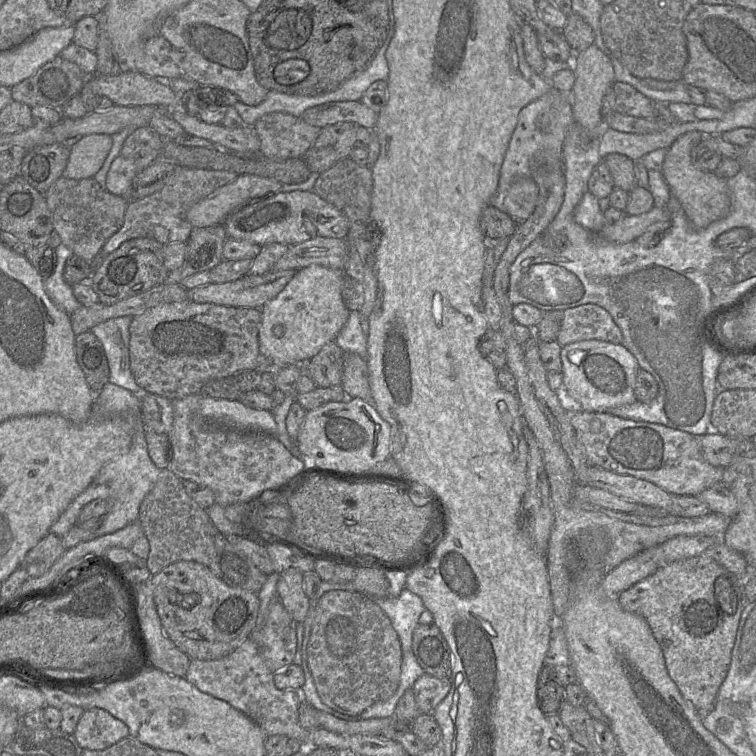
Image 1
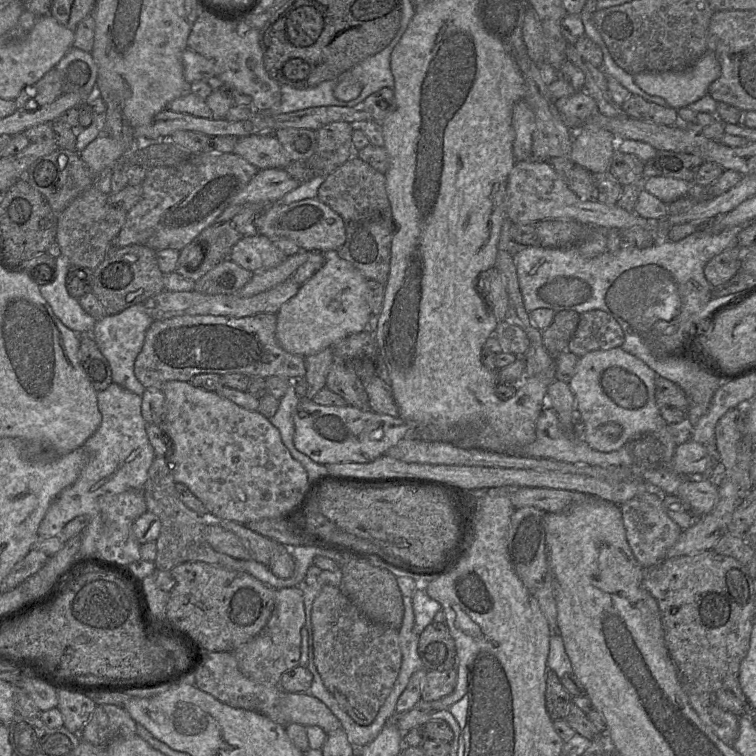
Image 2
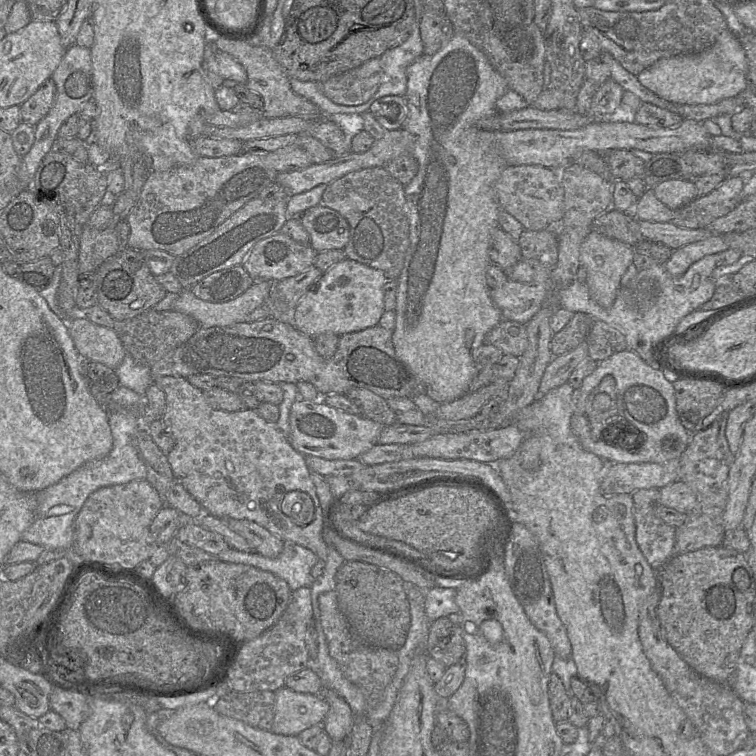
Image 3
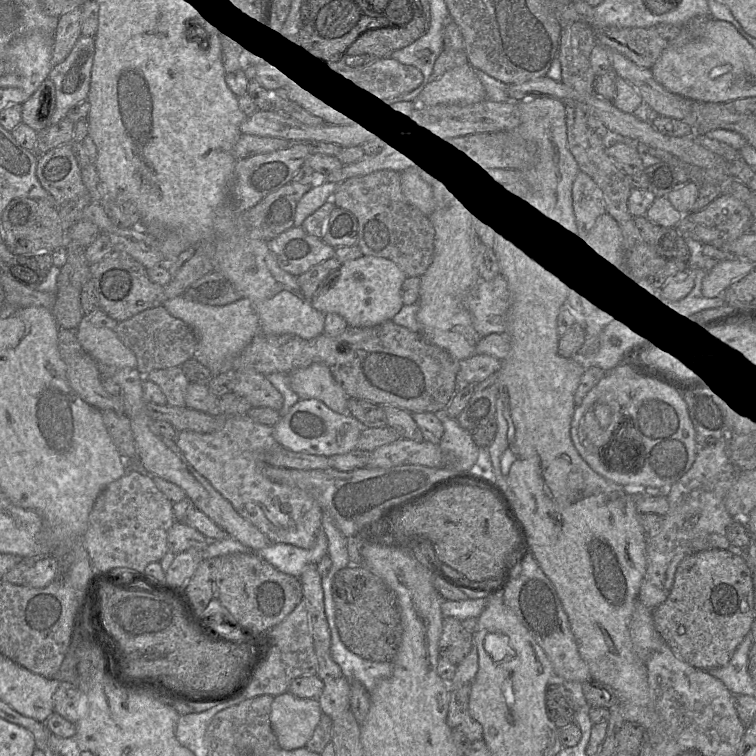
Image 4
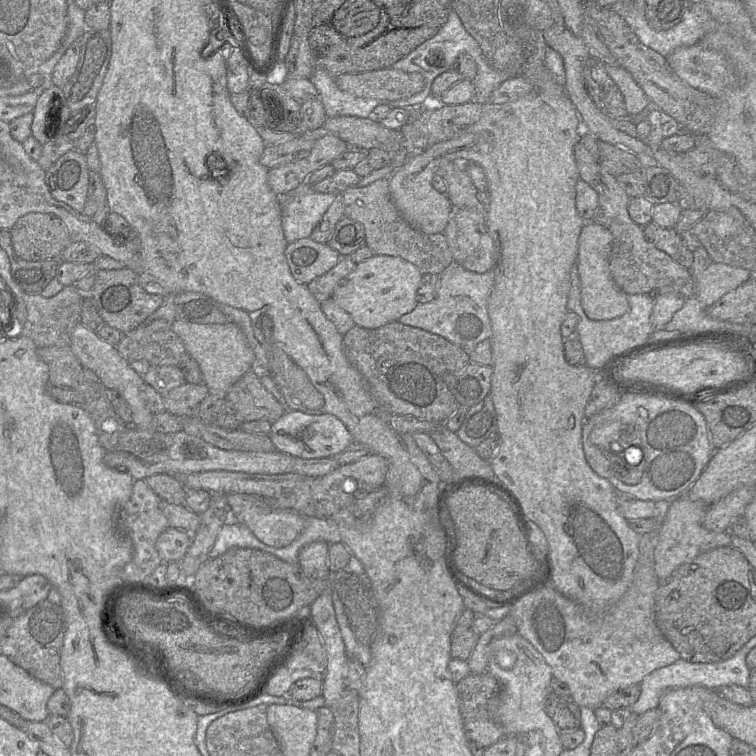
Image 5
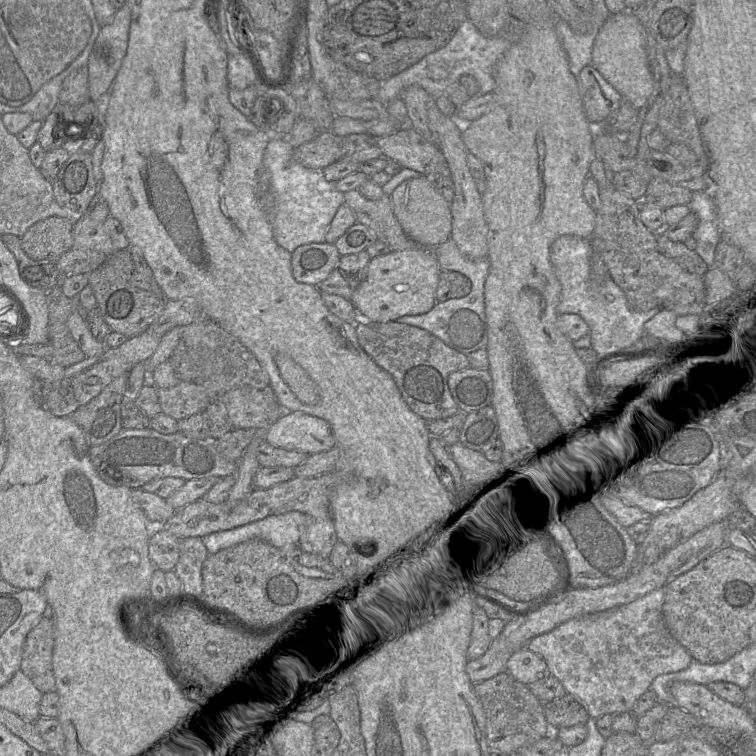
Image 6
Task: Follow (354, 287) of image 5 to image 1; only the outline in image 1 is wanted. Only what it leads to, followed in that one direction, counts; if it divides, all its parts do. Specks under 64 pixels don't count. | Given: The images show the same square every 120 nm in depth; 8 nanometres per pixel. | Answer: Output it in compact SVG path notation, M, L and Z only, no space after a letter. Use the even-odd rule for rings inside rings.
M310 265L295 272L293 278L261 308L258 333L259 352L277 368L308 362L335 338L346 324L350 310L342 299L343 270Z

